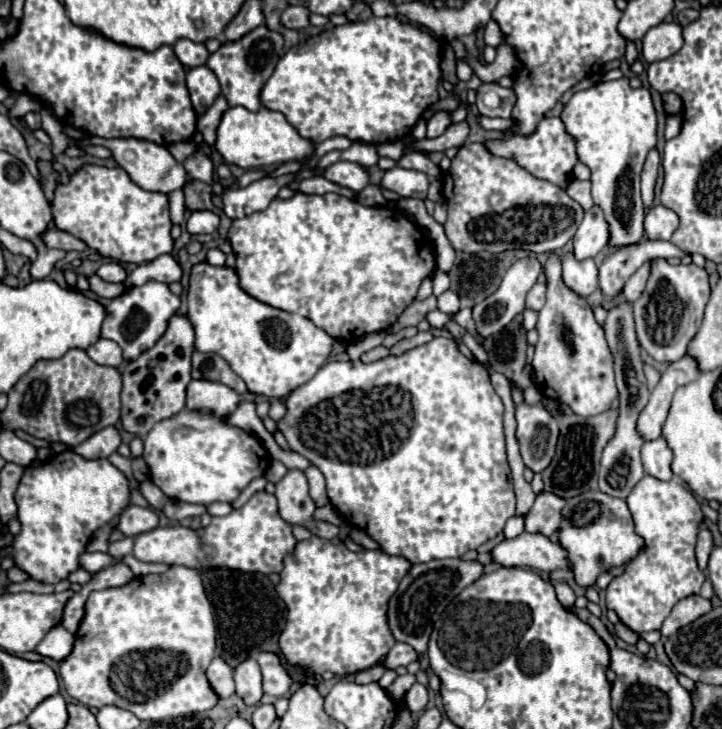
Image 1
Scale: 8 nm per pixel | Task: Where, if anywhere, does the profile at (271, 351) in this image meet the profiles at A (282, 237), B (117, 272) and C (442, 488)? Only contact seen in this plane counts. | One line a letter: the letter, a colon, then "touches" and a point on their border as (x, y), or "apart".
A: touches (280, 309)
B: apart
C: touches (310, 378)

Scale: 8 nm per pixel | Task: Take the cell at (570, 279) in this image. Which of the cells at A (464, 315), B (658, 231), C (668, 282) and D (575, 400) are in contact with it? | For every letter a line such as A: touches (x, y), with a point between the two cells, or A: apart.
A: apart
B: apart
C: apart
D: touches (566, 284)

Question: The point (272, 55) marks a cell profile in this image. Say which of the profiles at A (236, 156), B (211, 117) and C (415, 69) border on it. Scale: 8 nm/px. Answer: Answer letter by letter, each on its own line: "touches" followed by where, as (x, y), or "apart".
A: touches (246, 108)
B: touches (226, 100)
C: touches (268, 79)

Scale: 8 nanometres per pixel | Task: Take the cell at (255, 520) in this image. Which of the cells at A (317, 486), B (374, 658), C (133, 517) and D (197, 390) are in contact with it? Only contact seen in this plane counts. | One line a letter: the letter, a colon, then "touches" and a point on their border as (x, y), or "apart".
A: apart
B: touches (285, 555)
C: touches (146, 531)
D: apart

